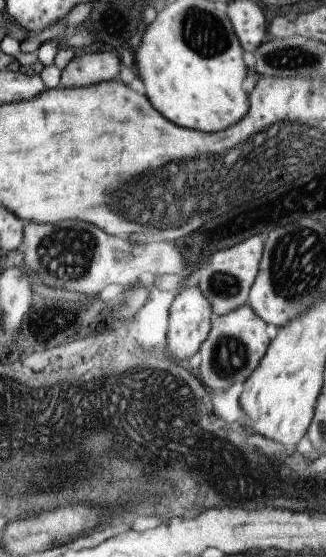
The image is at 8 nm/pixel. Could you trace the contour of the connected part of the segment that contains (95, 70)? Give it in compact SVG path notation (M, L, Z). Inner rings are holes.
M116 51L77 52L61 70L59 86L85 88L117 79L120 65Z

